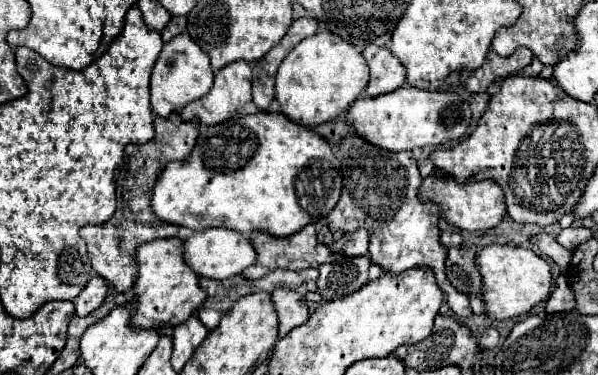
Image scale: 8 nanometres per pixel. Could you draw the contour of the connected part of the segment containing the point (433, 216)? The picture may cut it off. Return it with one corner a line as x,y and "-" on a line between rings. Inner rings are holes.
354,131
342,139
336,153
342,161
342,175
344,175
344,189
338,205
328,215
328,227
332,231
354,233
358,229
366,229
370,233
370,259
384,273
398,275
412,267
430,267
436,275
438,287
446,295
446,303
450,309
462,317
472,317
470,301
466,295
452,289
450,281
444,273
446,261
446,247
440,243
440,207
436,203
420,203
418,189
422,185
422,175
418,171
416,159
410,151
390,153
380,147
370,145

